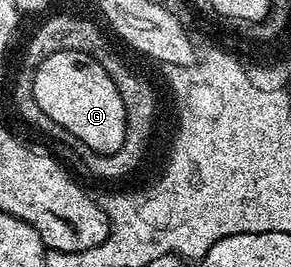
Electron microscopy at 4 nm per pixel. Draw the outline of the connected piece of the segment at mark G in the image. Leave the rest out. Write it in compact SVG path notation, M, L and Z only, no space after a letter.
M82 49L59 50L43 60L34 73L32 96L39 111L54 121L55 127L67 130L78 142L83 142L94 154L110 155L124 144L126 105L108 71L98 63L93 53Z

